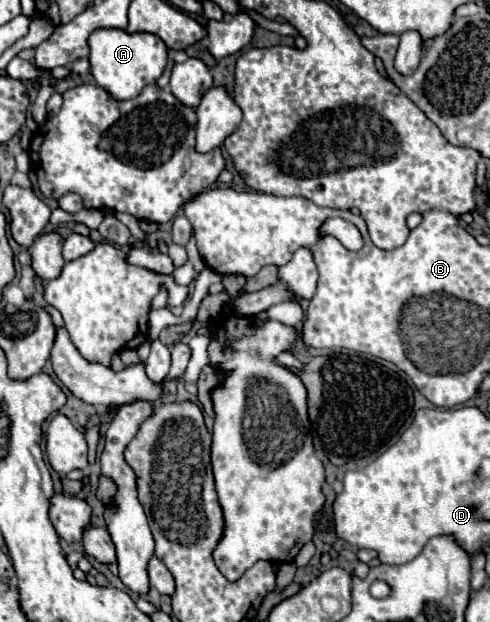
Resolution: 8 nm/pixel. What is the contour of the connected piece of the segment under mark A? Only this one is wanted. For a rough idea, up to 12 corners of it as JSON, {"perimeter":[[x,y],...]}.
{"perimeter":[[96,30],[90,74],[116,100],[154,84],[168,50],[154,34]]}

